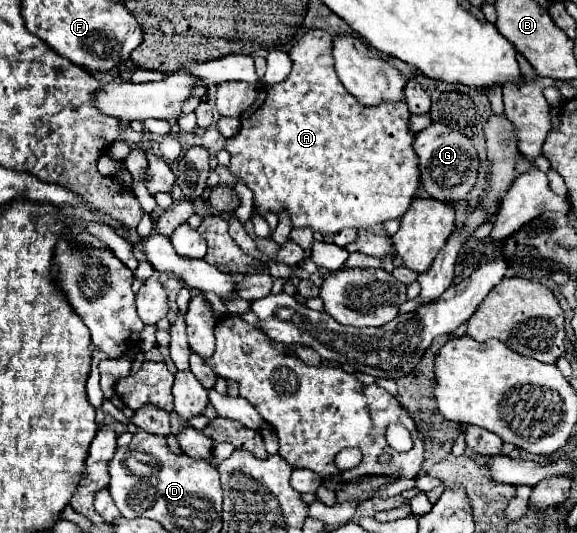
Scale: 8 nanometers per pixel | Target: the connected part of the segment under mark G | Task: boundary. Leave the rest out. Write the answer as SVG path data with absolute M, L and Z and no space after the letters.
M432 123L418 133L414 141L414 151L420 157L420 179L430 197L438 201L460 201L474 187L480 159L470 137L454 131L448 125Z

